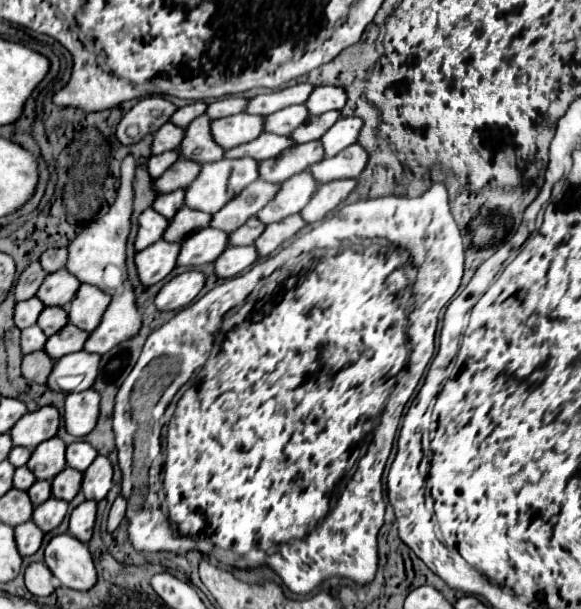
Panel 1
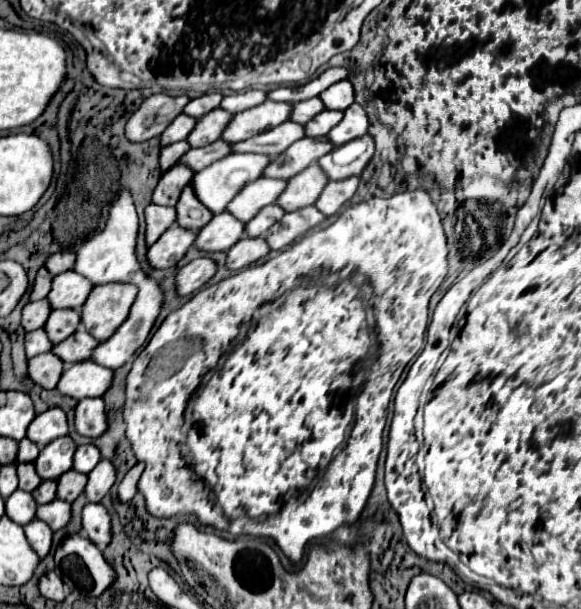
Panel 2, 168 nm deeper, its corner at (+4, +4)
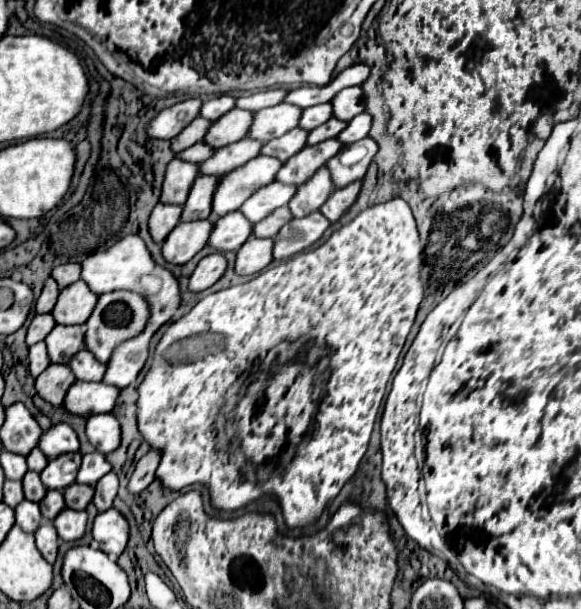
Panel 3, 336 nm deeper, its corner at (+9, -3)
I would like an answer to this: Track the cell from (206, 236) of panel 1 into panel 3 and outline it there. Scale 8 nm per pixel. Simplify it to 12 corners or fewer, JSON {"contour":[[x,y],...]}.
{"contour":[[240,211],[214,219],[208,245],[238,251],[252,223]]}

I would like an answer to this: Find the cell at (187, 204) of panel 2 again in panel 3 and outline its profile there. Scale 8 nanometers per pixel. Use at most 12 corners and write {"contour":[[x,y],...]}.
{"contour":[[200,175],[182,205],[180,221],[210,217],[218,175]]}

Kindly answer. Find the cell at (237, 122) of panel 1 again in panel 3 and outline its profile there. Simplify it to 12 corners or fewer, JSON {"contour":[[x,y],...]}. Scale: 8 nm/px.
{"contour":[[288,103],[260,109],[248,137],[262,143],[298,127],[302,109]]}

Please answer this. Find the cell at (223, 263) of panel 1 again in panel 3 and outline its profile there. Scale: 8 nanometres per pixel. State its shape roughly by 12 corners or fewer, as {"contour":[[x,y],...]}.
{"contour":[[250,237],[236,253],[238,275],[260,273],[272,261],[272,239]]}

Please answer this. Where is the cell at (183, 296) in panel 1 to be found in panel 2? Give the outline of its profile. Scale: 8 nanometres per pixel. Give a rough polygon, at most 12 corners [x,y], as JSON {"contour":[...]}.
{"contour":[[195,258],[177,274],[179,296],[191,296],[217,272],[211,258]]}

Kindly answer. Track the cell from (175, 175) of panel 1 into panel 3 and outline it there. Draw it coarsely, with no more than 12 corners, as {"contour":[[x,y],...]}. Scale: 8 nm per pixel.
{"contour":[[254,139],[224,145],[202,161],[200,175],[224,175],[260,153]]}

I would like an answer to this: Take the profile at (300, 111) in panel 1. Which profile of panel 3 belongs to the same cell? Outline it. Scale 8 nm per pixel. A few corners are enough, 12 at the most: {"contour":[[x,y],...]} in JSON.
{"contour":[[330,103],[302,111],[300,127],[316,129],[332,117]]}

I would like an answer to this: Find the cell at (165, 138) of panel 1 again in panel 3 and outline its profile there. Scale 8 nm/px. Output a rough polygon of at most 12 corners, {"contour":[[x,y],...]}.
{"contour":[[196,117],[170,141],[172,151],[202,141],[210,121]]}

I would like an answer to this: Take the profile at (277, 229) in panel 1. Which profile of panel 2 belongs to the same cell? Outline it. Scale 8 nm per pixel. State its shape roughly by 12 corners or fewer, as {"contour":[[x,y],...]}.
{"contour":[[315,206],[287,212],[265,240],[271,250],[291,246],[325,222]]}

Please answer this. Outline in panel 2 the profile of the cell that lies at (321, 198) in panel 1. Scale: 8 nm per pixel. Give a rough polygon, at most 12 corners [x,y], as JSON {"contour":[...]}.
{"contour":[[359,178],[329,182],[315,206],[333,216],[355,194]]}

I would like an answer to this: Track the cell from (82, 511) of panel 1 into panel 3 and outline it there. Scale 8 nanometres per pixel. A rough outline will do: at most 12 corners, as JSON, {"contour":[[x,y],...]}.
{"contour":[[116,509],[98,513],[92,539],[116,561],[128,543],[126,519]]}

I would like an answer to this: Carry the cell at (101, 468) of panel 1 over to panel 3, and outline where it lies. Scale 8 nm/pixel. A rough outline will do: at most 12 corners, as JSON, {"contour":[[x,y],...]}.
{"contour":[[110,471],[94,485],[92,503],[110,509],[118,477]]}

